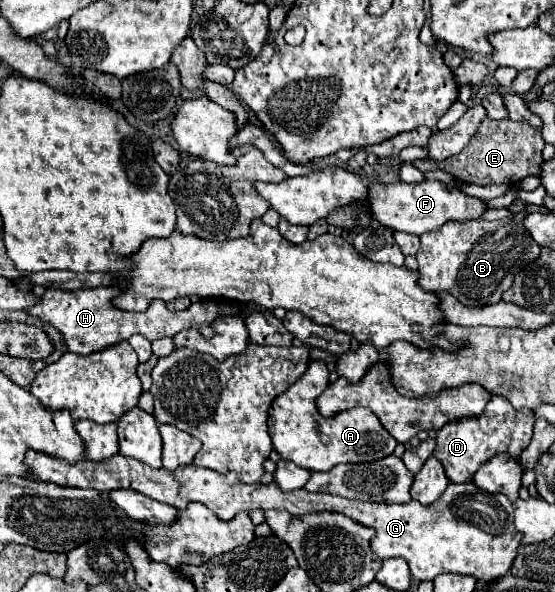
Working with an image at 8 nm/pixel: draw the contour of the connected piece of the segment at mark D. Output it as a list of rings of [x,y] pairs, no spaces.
[[[499,395],[491,397],[487,403],[483,417],[479,419],[461,419],[459,423],[447,423],[447,427],[437,431],[437,447],[435,457],[441,461],[445,475],[451,483],[467,483],[473,479],[475,471],[487,463],[491,457],[499,453],[507,453],[513,459],[519,459],[521,451],[529,445],[533,433],[533,413],[513,409],[507,399],[499,399]]]

